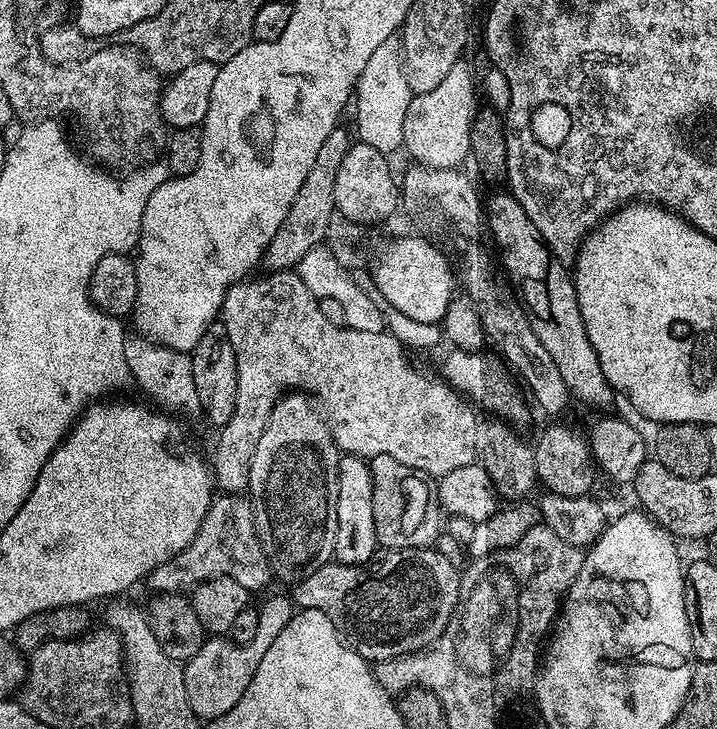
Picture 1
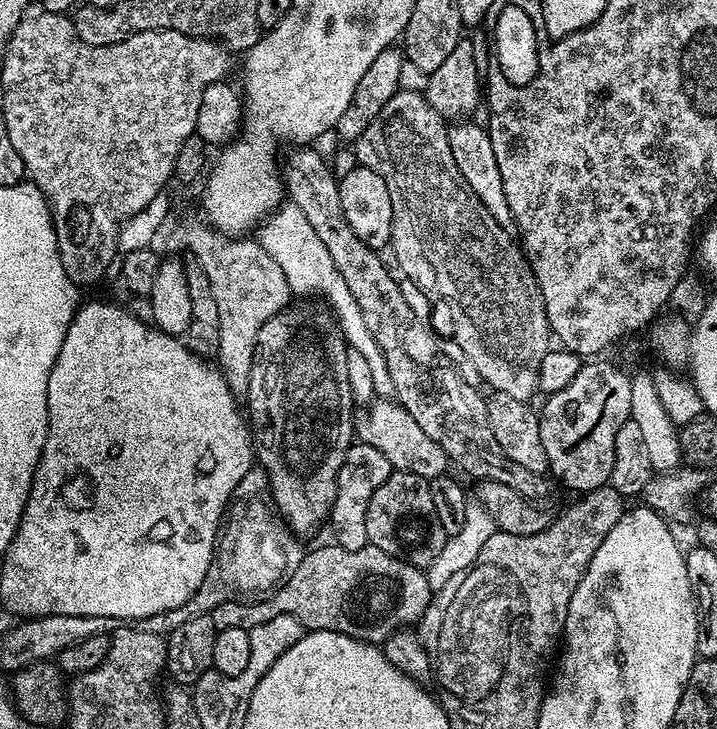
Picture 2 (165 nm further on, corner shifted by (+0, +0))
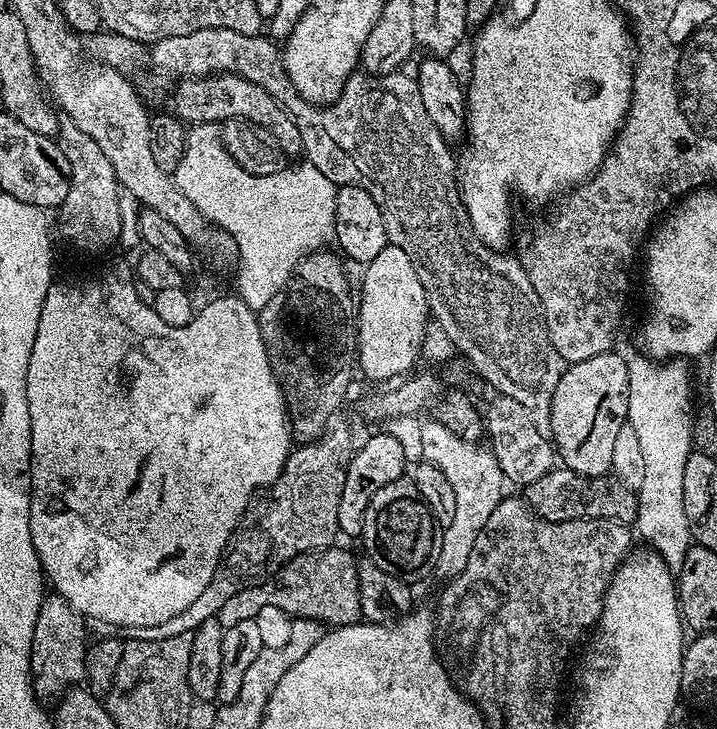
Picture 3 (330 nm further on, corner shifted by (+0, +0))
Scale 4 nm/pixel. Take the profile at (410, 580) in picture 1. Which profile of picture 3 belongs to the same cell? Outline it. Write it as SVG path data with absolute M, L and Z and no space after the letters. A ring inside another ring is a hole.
M341 546L323 548L320 552L307 552L284 565L279 573L280 588L261 586L241 590L223 604L222 610L214 614L214 619L225 629L237 625L242 619L259 617L263 608L277 608L288 618L318 620L325 626L355 624L361 619L360 610L360 569L346 549Z

